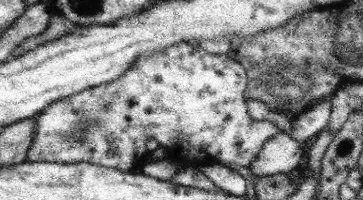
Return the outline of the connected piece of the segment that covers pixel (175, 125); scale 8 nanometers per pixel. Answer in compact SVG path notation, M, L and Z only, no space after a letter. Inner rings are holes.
M188 42L173 44L160 52L141 56L133 68L119 80L88 88L80 94L57 100L46 107L37 120L37 134L29 150L28 162L55 162L60 164L90 163L132 172L147 162L148 140L156 140L160 147L181 147L186 152L183 165L195 166L220 163L240 164L251 168L251 162L263 146L281 130L270 121L254 120L247 111L244 95L248 86L248 70L227 54L208 54Z

